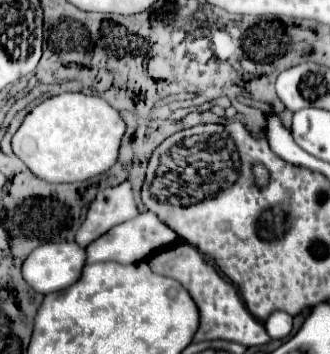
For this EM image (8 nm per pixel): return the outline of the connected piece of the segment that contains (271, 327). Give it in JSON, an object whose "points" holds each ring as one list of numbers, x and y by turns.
{"points":[[276,310,270,314,270,318,264,322,264,326,266,326,266,332,270,334,270,338,284,338,292,330,292,316,288,312]]}

